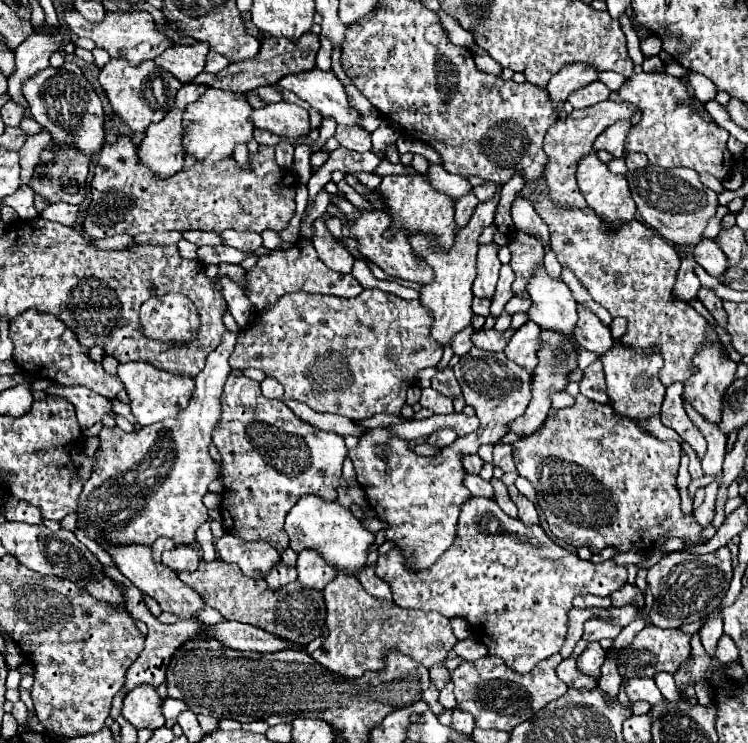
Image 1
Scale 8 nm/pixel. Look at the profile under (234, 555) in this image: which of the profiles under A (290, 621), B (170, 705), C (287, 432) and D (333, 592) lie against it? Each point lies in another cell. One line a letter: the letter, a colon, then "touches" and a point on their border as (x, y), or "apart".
A: touches (239, 568)
B: apart
C: touches (254, 541)
D: apart

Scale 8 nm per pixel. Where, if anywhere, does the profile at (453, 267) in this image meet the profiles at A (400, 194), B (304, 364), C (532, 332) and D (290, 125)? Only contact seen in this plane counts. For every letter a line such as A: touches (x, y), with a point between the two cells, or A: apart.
A: touches (436, 238)
B: touches (433, 322)
C: apart
D: apart

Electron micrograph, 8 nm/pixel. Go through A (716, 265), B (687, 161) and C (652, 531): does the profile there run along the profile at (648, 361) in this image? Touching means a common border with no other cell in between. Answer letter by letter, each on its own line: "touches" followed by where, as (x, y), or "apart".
A: apart
B: apart
C: touches (621, 414)

